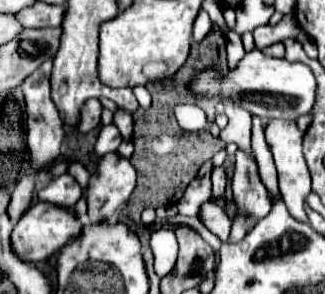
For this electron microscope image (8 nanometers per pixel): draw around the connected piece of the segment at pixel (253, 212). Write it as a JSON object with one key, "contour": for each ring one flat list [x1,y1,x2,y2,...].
{"contour":[[237,149,235,159,237,159,235,173,231,179,233,181,233,197,235,197,237,205,243,209,243,213,239,217,235,217,235,221,233,221,229,243,241,241,247,235,247,231,259,219,263,219,273,207,267,187,259,179,255,157,243,153,243,149]]}

